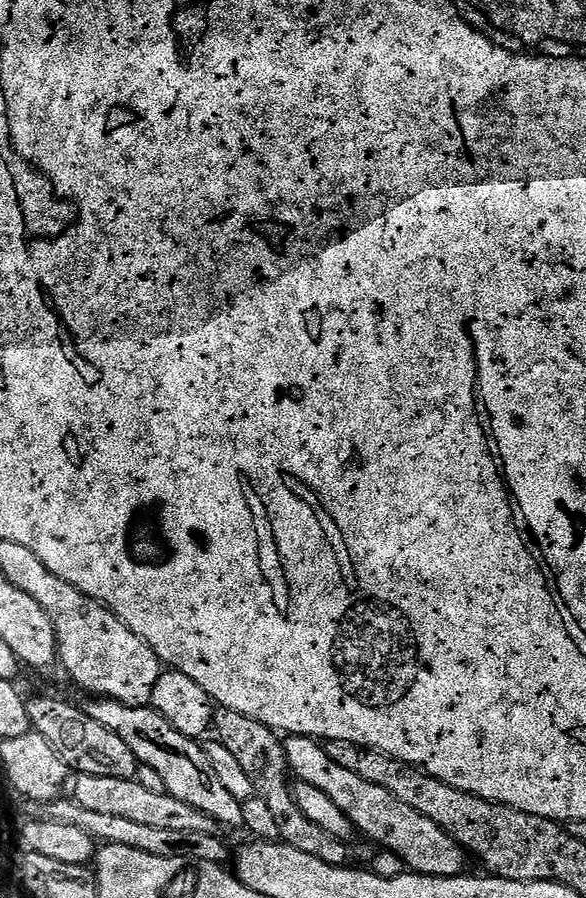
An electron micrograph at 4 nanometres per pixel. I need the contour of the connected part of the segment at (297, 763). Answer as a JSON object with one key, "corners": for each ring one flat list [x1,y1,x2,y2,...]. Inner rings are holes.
{"corners":[[288,736,284,740,284,749,288,759,291,775,296,780,310,782,310,786,318,786,342,810,352,823,353,829,360,832,368,840,373,840,385,852,398,854,402,862,413,872,421,876,459,876,465,871,466,853,458,841,446,830,440,828,438,822,426,818,414,806,406,806,390,790,378,786,374,782,366,782,354,770,346,770,346,766,338,766,330,754,326,754,323,743,311,736]]}

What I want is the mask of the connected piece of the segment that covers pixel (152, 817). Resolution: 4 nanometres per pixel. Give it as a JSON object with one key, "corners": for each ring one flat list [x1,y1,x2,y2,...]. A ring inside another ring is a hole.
{"corners":[[81,772,71,781,70,796,82,806,86,806,86,810,114,814,118,818,127,818,129,822,138,822,138,826,154,826,157,830,187,830,211,836,220,836,222,832,222,825,210,814,196,810,194,806,190,806,190,802,182,802,169,792,146,790,146,786,142,786,137,780,102,778,98,774]]}

